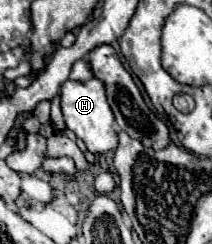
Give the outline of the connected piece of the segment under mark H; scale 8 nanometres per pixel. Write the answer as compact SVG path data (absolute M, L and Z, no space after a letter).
M96 78L76 82L76 80L66 80L60 88L60 106L64 114L66 126L86 144L86 148L94 154L104 154L110 150L116 150L118 146L118 136L114 132L114 114L106 102L106 92L104 84Z

